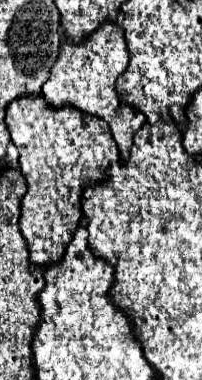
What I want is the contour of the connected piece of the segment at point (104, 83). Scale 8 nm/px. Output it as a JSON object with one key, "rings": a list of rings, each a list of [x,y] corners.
{"rings":[[[107,21],[83,43],[65,41],[51,67],[49,79],[43,83],[43,95],[51,105],[61,107],[63,103],[71,103],[75,109],[101,117],[111,127],[111,133],[119,145],[119,153],[129,151],[135,133],[143,125],[143,115],[127,103],[121,103],[115,91],[115,81],[127,69],[127,63],[129,51],[125,45],[125,31],[119,23]]]}

